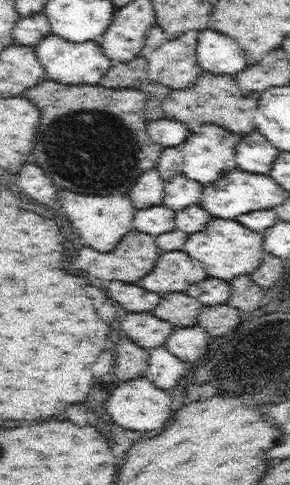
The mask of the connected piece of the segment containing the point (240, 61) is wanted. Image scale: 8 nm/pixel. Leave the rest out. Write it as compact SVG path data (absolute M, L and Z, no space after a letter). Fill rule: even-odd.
M203 30L197 46L197 62L213 74L237 74L247 66L237 42L221 32Z

